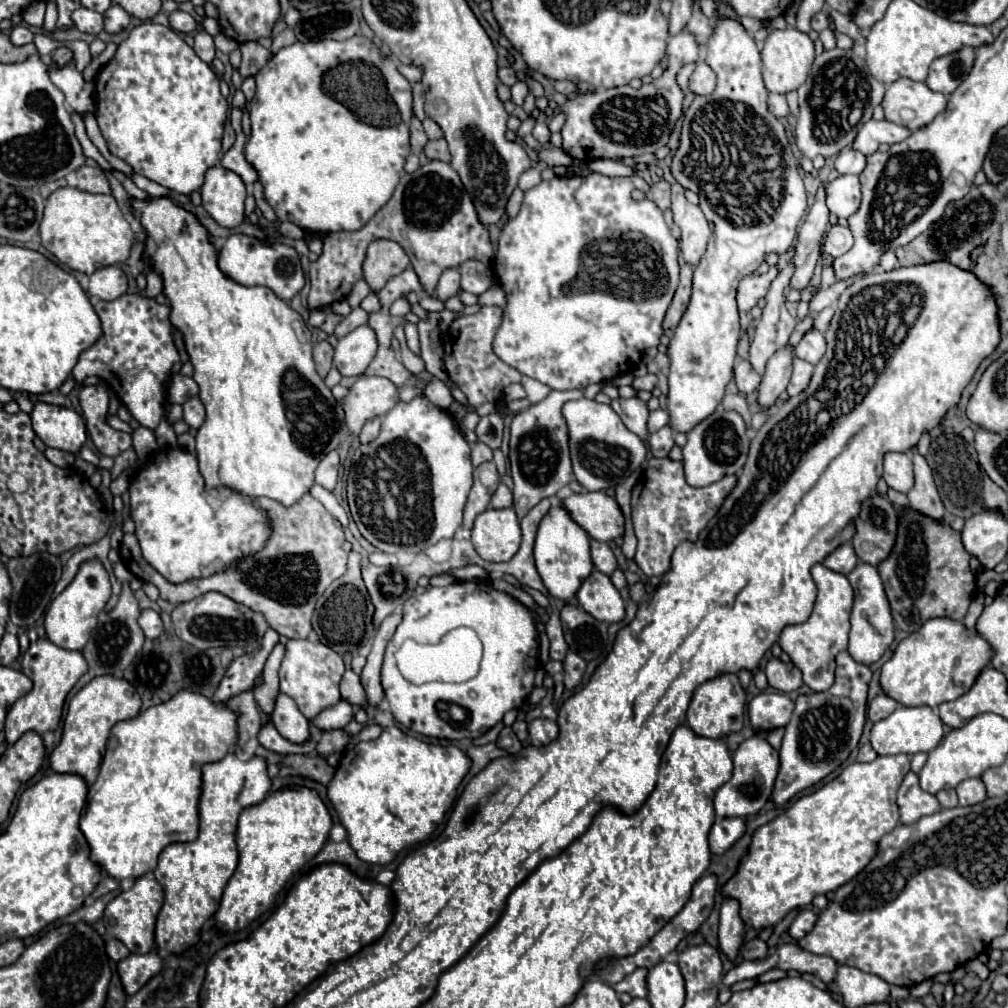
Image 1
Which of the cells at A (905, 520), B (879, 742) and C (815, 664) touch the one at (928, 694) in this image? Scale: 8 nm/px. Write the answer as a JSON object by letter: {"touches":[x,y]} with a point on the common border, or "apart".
{"A":{"touches":[930,619]},"B":{"touches":[919,704]},"C":"apart"}

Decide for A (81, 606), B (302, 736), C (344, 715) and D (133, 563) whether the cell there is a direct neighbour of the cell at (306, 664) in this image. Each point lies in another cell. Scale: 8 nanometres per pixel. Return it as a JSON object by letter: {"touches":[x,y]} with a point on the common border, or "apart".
{"A":"apart","B":{"touches":[296,705]},"C":{"touches":[326,708]},"D":{"touches":[299,638]}}

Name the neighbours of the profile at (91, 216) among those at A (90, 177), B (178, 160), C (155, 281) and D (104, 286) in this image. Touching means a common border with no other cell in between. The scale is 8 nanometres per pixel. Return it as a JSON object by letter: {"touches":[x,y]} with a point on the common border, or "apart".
{"A":{"touches":[92,193]},"B":"apart","C":"apart","D":{"touches":[104,267]}}

